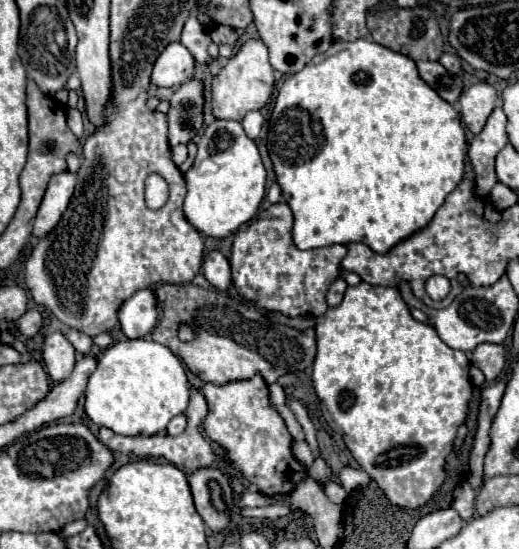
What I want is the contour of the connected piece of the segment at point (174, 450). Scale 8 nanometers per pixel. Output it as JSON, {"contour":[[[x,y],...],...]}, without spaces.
{"contour":[[[191,387],[191,401],[189,401],[189,407],[187,407],[187,429],[185,433],[177,435],[177,437],[171,437],[171,435],[135,435],[135,437],[125,437],[125,435],[119,435],[107,427],[101,427],[99,429],[99,441],[105,443],[107,447],[111,447],[113,451],[121,451],[121,453],[135,453],[139,457],[165,457],[167,461],[171,461],[173,465],[177,465],[179,469],[183,471],[195,471],[199,467],[209,467],[215,459],[213,455],[213,449],[211,445],[207,443],[207,439],[199,433],[199,425],[203,423],[205,419],[205,413],[207,413],[207,401],[201,393],[199,387]]]}

